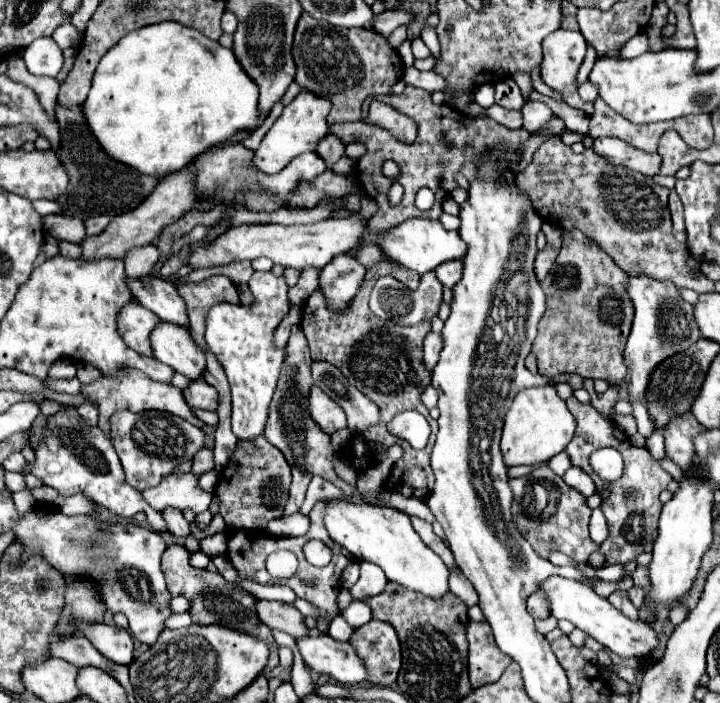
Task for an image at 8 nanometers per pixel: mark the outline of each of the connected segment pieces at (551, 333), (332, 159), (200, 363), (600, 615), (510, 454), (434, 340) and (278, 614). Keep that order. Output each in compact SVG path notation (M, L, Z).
M570 230L562 232L562 250L546 276L540 282L546 294L546 312L538 324L538 336L532 344L532 352L538 358L538 372L542 376L554 378L556 374L576 372L582 378L602 378L608 384L620 384L626 376L624 346L630 334L630 324L634 318L634 304L626 292L626 280L630 276L616 266L616 262L594 242L590 242L582 232Z
M326 134L326 136L318 142L316 154L318 154L318 156L326 162L326 166L330 168L332 164L336 164L336 162L344 156L344 150L346 150L346 146L342 144L342 140L338 140L338 136Z
M162 320L158 328L154 328L154 332L150 334L150 344L156 360L194 380L202 376L206 368L204 352L194 344L190 332L180 324L170 324Z
M550 576L550 580L544 580L538 586L538 590L546 596L546 602L550 604L550 614L554 618L570 620L576 628L580 628L582 632L586 632L588 636L598 640L604 648L618 654L620 658L648 656L658 644L656 632L646 622L640 622L640 620L632 622L620 610L616 610L606 598L598 596L592 590L592 586L588 586L584 582L562 578L562 576Z
M552 386L526 388L516 394L502 430L502 456L506 466L536 466L548 462L562 452L574 436L574 416L568 412L566 402L556 394Z
M430 332L430 334L426 336L426 340L424 340L424 366L426 366L428 370L432 370L434 364L438 362L440 350L442 350L442 338L440 338L440 334Z
M258 600L256 612L258 612L260 622L266 624L270 630L282 630L290 634L292 638L302 638L308 634L304 616L292 604Z

